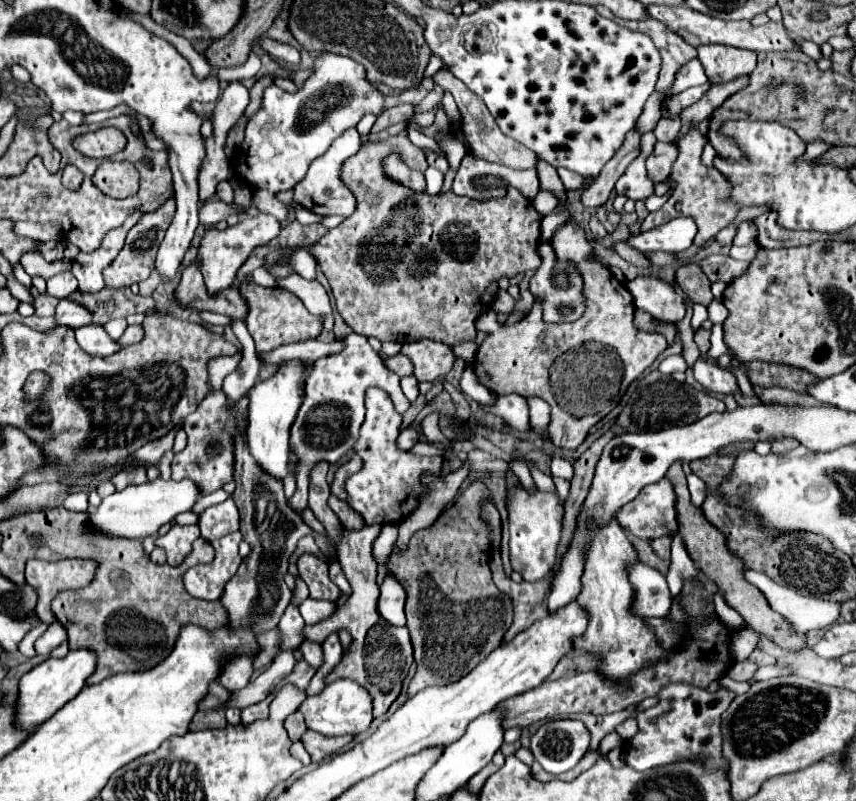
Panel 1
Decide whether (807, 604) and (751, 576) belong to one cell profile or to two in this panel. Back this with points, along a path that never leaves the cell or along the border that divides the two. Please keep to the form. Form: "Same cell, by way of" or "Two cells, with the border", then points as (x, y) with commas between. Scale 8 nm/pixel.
Same cell, by way of (779, 594)

